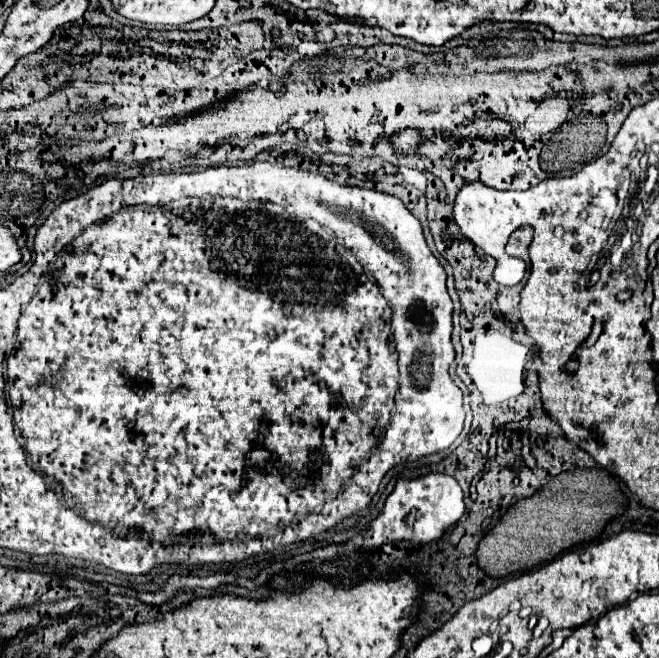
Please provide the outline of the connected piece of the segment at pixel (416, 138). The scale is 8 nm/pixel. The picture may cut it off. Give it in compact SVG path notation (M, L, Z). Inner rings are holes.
M404 129L396 135L392 135L392 139L390 139L390 143L394 145L394 149L398 153L414 153L420 141L424 141L424 139L416 129Z

